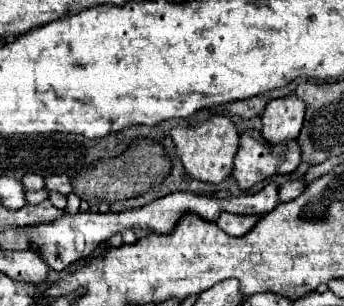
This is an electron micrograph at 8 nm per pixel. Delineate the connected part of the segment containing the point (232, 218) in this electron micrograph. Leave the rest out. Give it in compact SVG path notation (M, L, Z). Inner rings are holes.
M222 212L220 218L216 220L216 226L232 236L244 236L246 232L250 232L250 228L254 228L254 224L258 220L260 220L260 216L256 216L256 214L254 216L238 216L238 214Z

